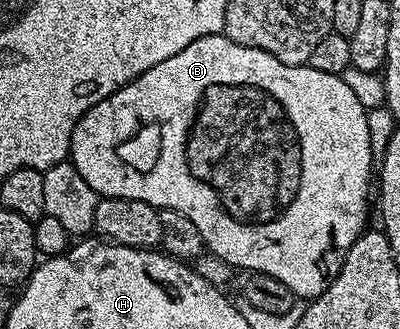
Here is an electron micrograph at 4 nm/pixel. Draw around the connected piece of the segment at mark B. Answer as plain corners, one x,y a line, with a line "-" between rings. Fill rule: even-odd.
224,34
210,35
209,37
201,37
197,41
193,41
193,45
185,45
185,49
181,49
181,53
173,53
173,57
168,57
167,60
161,61
161,65
153,65
153,69
145,69
145,73
141,73
141,77
137,77
131,83
127,83
120,91
113,92
108,99
102,99
97,105
93,105
88,109
86,113
75,122
75,128
71,134
69,162
76,167
80,177
89,185
89,188
96,191
98,196
104,199
125,197
133,201
145,201
149,205
153,205
164,211
176,211
177,213
181,213
185,217
189,217
189,221
193,221
193,225
197,225
197,233
201,233
203,246
208,252
216,254
217,257
227,262
232,268
238,269
239,271
240,269
243,270
243,273
277,277
277,281
289,285
291,292
300,300
310,301
316,299
321,293
325,293
325,289
329,289
329,285
335,280
343,264
343,259
340,257
346,256
347,250
353,245
353,241
357,241
357,237
363,234
365,228
368,226
367,194
369,194
370,191
372,194
373,191
373,163
371,167
371,123
367,120
367,117
369,117
369,111
361,105
360,101
357,101
357,96
353,94
353,90
349,89
349,85
345,83
342,75
321,73
321,69
313,69
309,65
304,65
302,67
285,65
281,61
277,61
277,57
273,57
261,49
237,45
231,42

